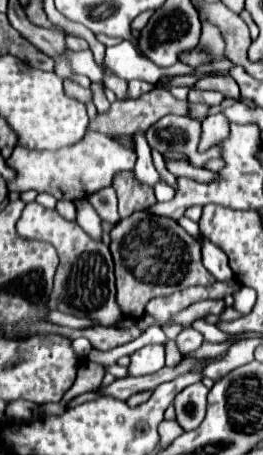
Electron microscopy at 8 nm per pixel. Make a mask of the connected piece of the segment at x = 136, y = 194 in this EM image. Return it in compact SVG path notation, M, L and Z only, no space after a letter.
M131 172L127 174L119 174L119 178L115 178L113 188L117 190L117 198L119 198L119 216L125 218L127 214L133 214L135 210L141 210L145 206L153 206L155 194L151 186L139 184Z

